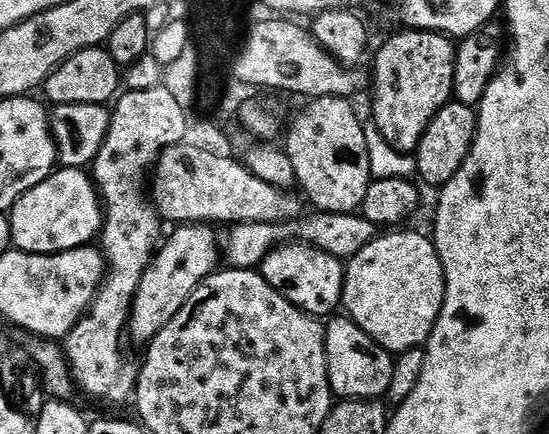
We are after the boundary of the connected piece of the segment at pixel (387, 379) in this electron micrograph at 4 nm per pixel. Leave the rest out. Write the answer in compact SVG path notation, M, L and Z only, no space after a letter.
M350 317L332 318L327 328L327 360L331 366L334 386L352 400L378 400L386 396L393 385L396 356L379 340L374 339Z

